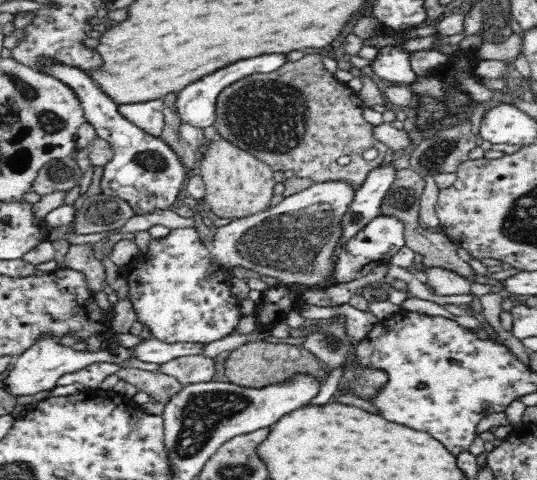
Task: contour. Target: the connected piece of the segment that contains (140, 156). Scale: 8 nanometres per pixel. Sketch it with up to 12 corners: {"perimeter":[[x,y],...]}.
{"perimeter":[[40,59],[112,148],[101,192],[168,209],[188,175],[78,67]]}

